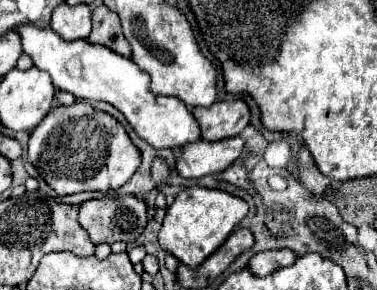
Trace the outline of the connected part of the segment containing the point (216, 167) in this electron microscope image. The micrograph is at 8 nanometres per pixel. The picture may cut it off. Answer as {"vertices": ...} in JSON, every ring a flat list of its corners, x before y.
{"vertices":[[228,137,222,141,196,141,182,149,176,161,178,173,186,179,200,179,206,175,222,173,244,151,242,137]]}

